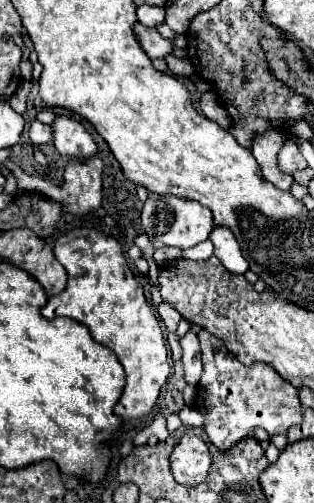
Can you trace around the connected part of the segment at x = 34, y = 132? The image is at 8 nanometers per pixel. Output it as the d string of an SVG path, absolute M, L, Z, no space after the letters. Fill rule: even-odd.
M32 121L30 129L28 129L28 137L30 137L32 145L40 147L40 145L44 145L44 143L52 141L52 137L50 137L50 135L52 135L50 125L44 125L44 123L40 123L40 121Z

